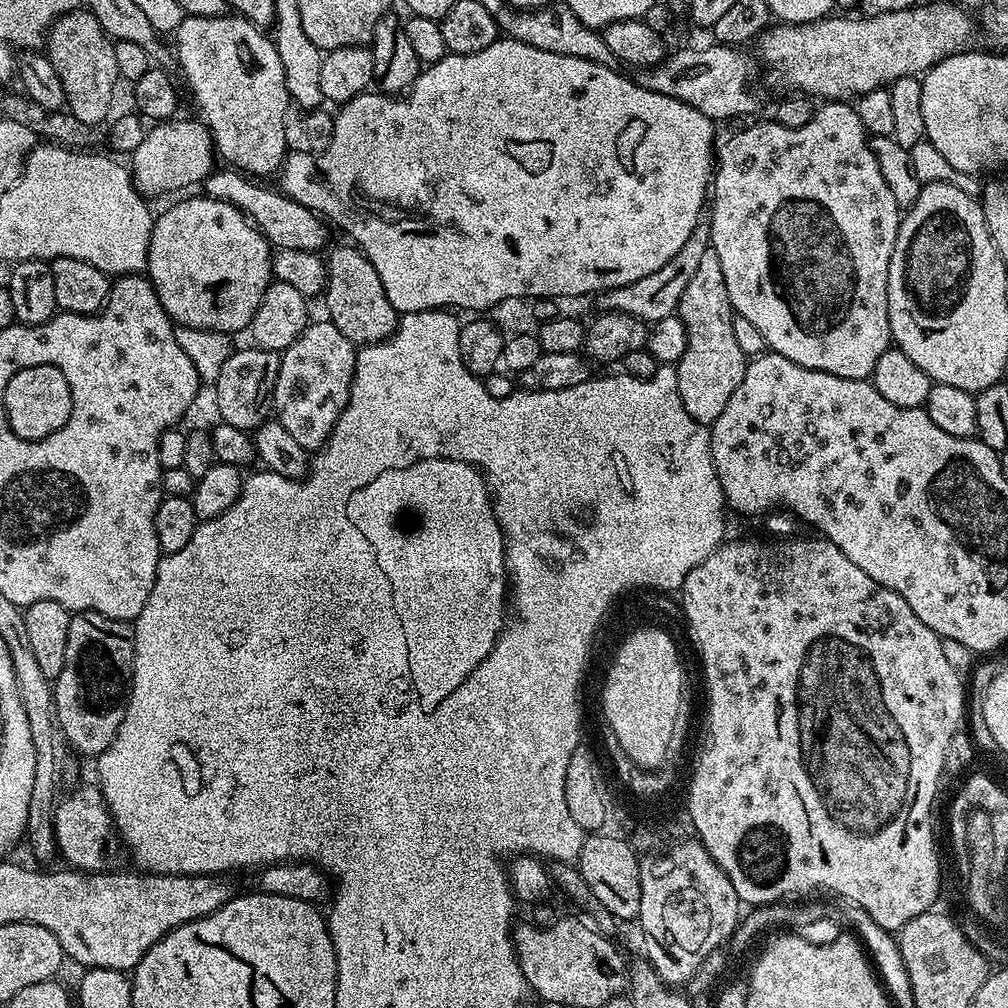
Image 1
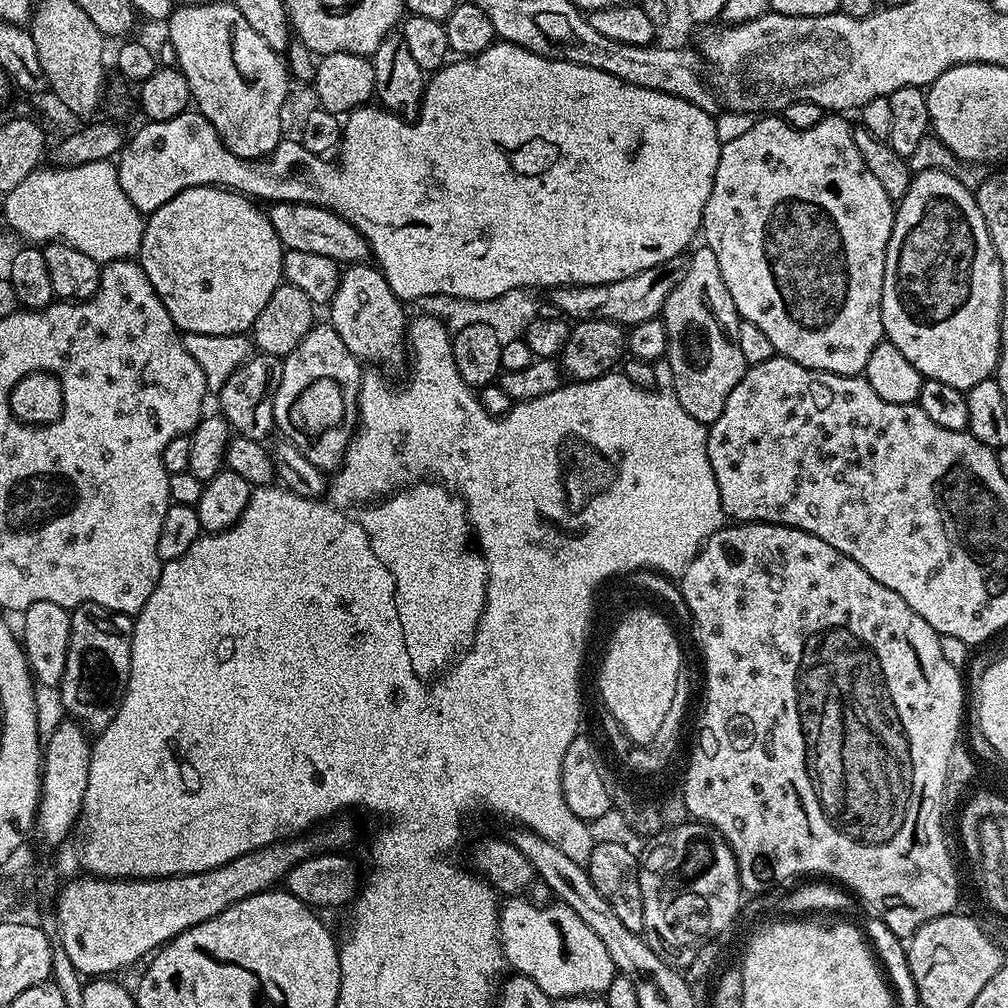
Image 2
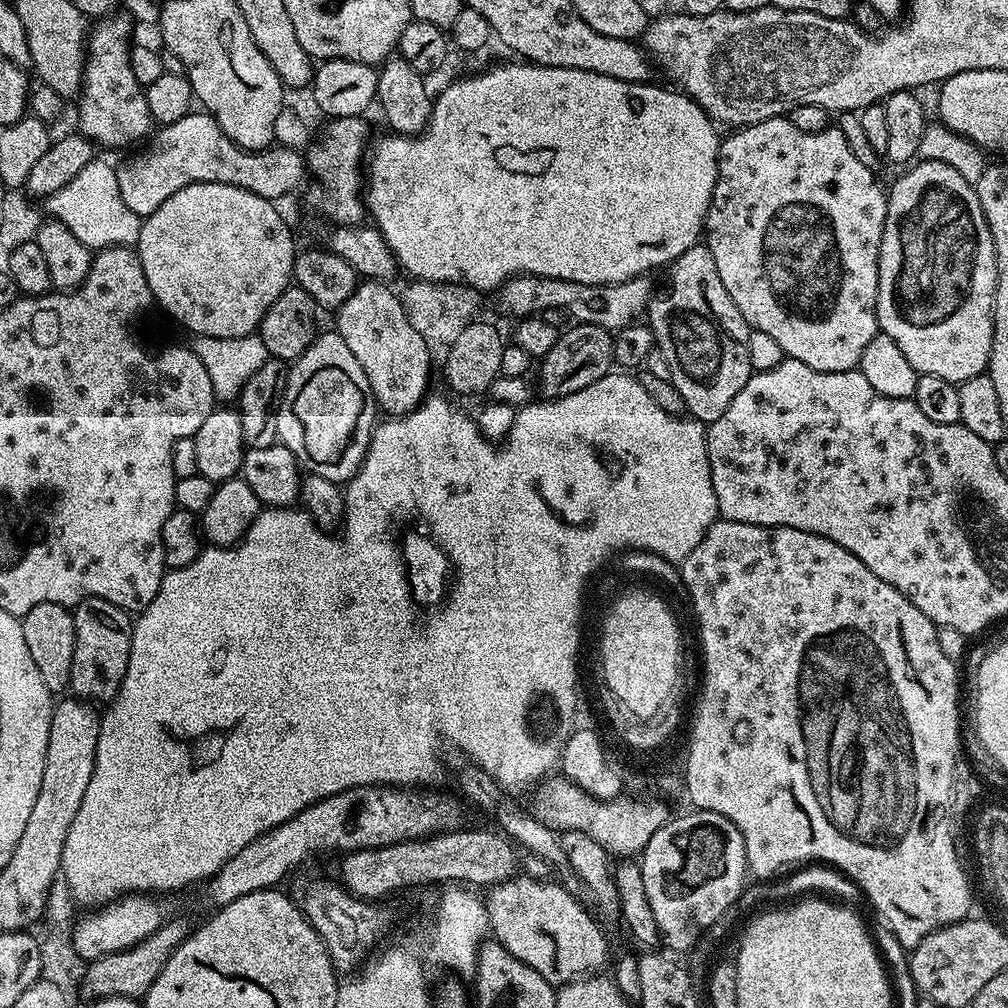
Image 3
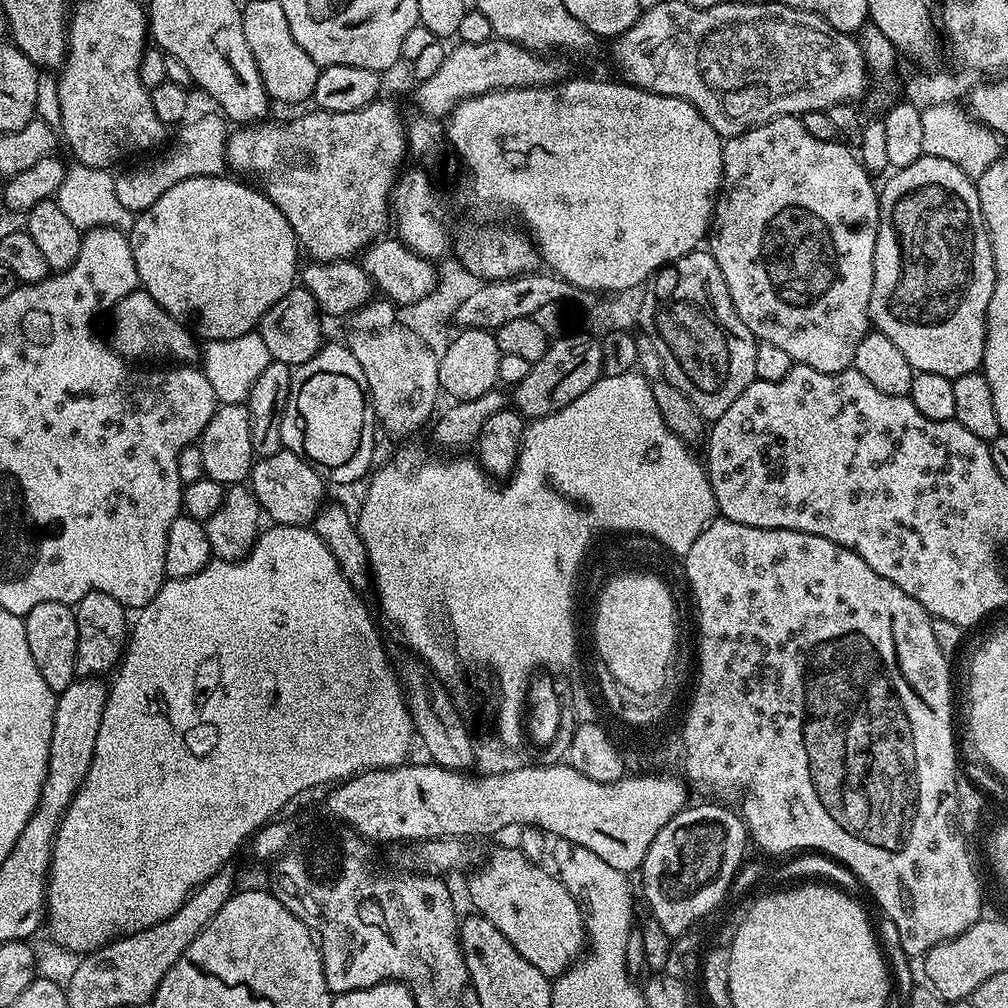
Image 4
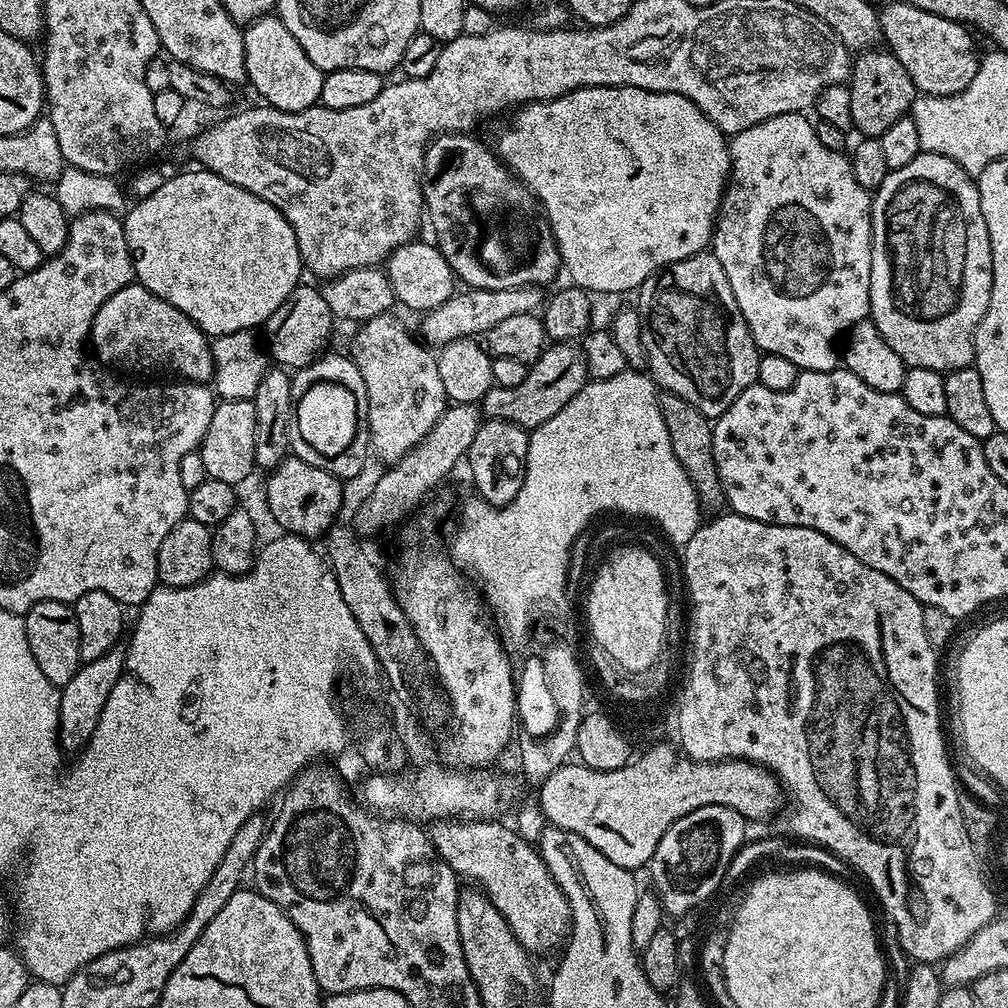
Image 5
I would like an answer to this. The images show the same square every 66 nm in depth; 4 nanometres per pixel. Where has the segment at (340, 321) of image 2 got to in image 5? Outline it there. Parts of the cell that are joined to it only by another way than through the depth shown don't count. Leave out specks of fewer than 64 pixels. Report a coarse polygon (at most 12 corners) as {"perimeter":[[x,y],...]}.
{"perimeter":[[396,314],[355,329],[370,448],[407,456],[450,406]]}

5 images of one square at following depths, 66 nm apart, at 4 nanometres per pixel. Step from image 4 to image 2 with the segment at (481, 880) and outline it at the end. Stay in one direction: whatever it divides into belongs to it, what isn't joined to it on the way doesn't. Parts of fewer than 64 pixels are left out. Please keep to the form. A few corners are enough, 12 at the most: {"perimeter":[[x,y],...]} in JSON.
{"perimeter":[[500,904],[507,967],[553,1001],[618,973],[570,906]]}

